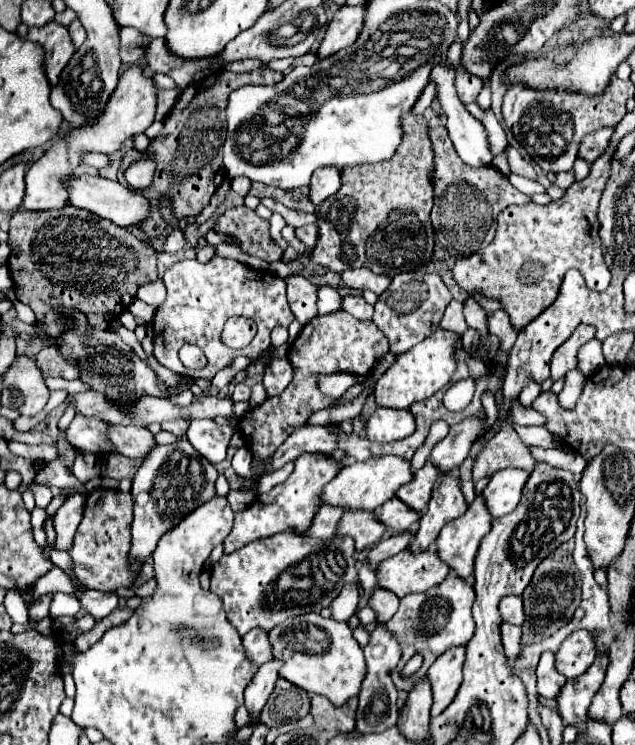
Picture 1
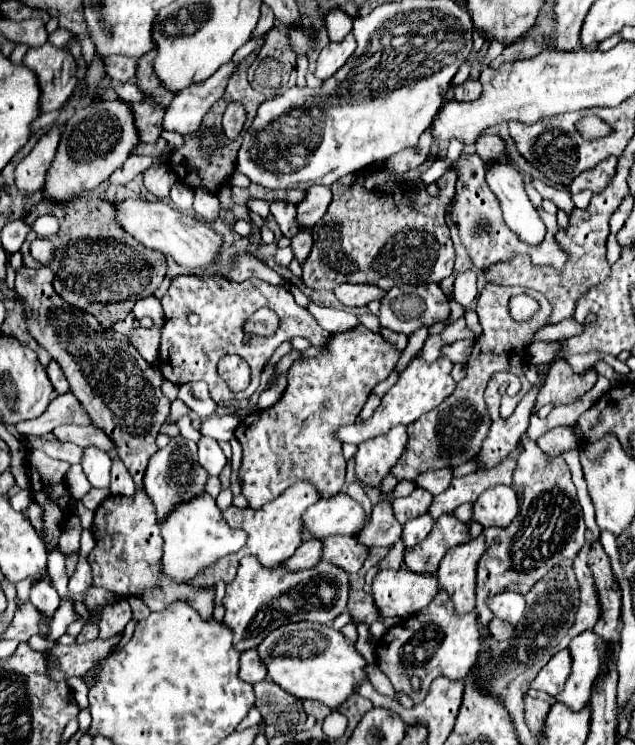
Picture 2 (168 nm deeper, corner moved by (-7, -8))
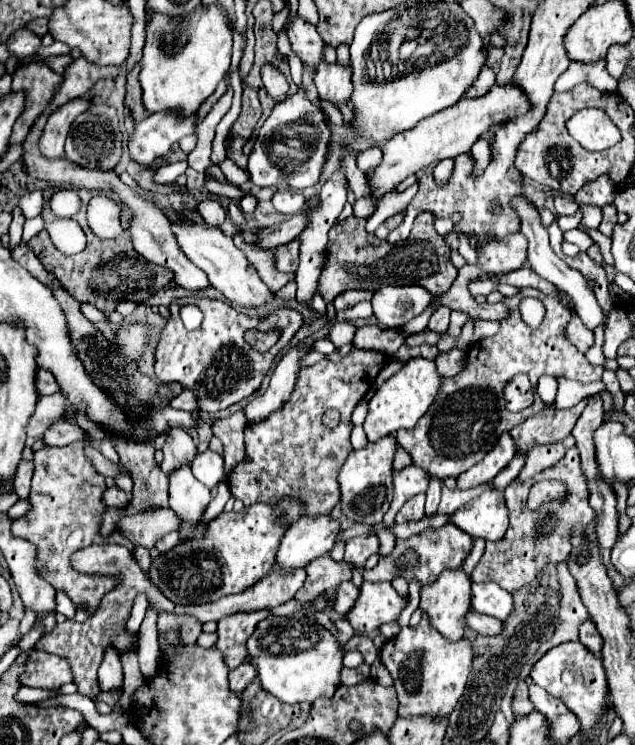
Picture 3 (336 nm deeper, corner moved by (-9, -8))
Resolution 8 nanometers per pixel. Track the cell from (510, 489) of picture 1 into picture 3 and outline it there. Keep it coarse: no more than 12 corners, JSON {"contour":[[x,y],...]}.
{"contour":[[503,493],[461,505],[449,523],[473,539],[499,541],[509,527]]}

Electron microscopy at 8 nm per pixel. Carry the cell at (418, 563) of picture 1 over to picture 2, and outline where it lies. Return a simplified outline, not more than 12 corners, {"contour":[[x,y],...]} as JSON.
{"contour":[[383,569],[373,599],[387,617],[427,607],[439,591],[435,573]]}

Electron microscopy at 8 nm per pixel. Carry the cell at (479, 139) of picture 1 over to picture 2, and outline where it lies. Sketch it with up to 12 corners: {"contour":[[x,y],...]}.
{"contour":[[491,161],[487,185],[521,241],[545,237],[519,171]]}

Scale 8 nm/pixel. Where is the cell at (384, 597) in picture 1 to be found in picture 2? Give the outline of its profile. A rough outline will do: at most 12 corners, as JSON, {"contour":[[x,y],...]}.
{"contour":[[351,591],[347,605],[355,621],[381,621],[389,629],[401,617],[385,617],[373,597],[365,591]]}

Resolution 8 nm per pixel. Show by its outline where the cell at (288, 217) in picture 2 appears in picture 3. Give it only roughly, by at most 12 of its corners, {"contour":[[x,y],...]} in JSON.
{"contour":[[277,191],[271,201],[279,213],[291,217],[301,211],[299,191]]}

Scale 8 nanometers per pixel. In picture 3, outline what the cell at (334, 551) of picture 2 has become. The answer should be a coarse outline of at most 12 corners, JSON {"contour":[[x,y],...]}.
{"contour":[[329,555],[309,563],[293,599],[309,603],[351,579],[349,563]]}

